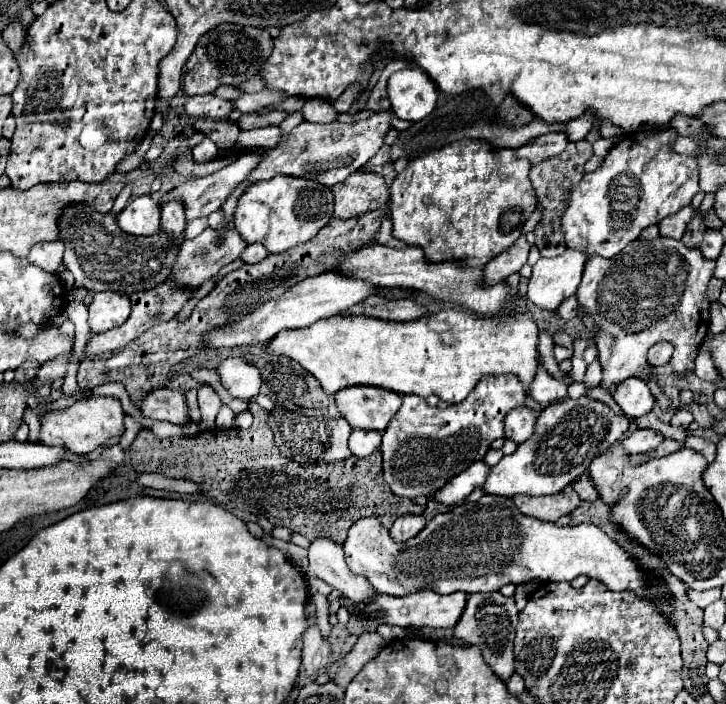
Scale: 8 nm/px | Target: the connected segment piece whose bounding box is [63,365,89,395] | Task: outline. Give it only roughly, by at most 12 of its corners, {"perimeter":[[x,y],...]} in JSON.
{"perimeter":[[77,365],[69,367],[67,379],[63,381],[63,393],[89,393],[77,385]]}

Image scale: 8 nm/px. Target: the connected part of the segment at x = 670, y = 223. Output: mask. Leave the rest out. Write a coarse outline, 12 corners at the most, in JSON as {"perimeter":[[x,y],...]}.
{"perimeter":[[693,207],[659,221],[659,235],[681,239]]}

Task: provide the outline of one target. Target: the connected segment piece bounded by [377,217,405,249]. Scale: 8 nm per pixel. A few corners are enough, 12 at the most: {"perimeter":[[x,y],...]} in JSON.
{"perimeter":[[383,219],[377,233],[381,245],[401,249],[405,247],[391,235],[391,219]]}

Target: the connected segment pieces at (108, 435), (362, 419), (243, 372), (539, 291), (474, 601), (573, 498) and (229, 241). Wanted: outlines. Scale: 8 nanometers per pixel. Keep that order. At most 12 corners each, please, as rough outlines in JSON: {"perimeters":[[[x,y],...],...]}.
{"perimeters":[[[115,397],[77,401],[41,419],[45,445],[87,455],[125,431]],[[345,387],[335,403],[351,427],[385,431],[401,395]],[[225,359],[217,369],[233,397],[259,395],[263,379],[255,365]],[[567,249],[533,265],[527,299],[557,309],[575,295],[585,255]],[[473,593],[455,637],[483,647],[501,681],[513,675],[513,597]],[[567,485],[547,497],[515,495],[523,515],[557,521],[579,505]],[[205,229],[181,245],[171,279],[199,287],[241,257],[235,229]]]}

